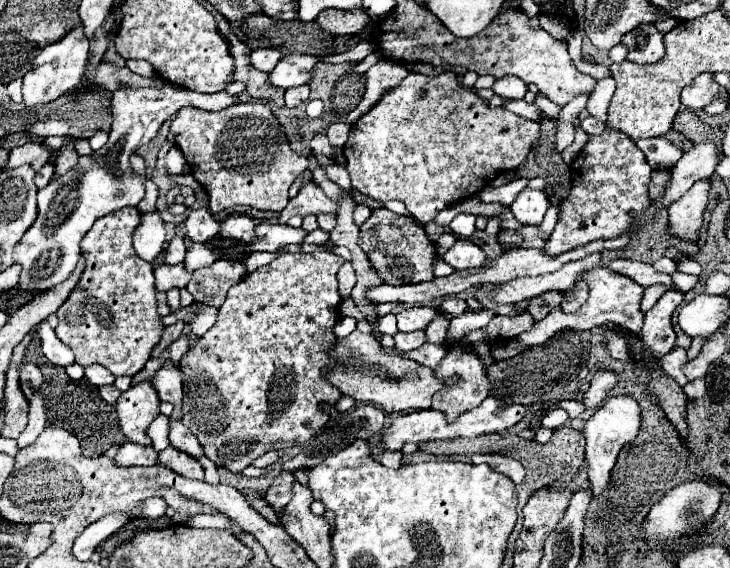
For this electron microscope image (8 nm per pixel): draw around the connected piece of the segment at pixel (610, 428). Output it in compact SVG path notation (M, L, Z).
M622 394L608 398L584 424L584 438L586 438L586 460L588 460L588 480L592 482L594 494L600 494L608 486L610 470L616 464L616 456L620 448L632 442L640 432L640 406L636 398Z

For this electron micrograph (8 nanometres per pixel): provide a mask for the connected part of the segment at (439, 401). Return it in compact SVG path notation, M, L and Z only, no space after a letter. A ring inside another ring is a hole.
M452 344L448 348L446 358L436 368L436 374L442 376L442 378L456 374L456 376L460 376L460 380L456 384L448 384L442 390L438 390L434 394L434 398L432 398L432 408L444 412L448 416L448 420L454 420L460 412L466 412L466 410L476 408L490 394L490 390L492 390L492 384L488 382L488 378L482 372L482 368L484 368L484 364L478 360L478 356L470 348L464 348L460 344Z

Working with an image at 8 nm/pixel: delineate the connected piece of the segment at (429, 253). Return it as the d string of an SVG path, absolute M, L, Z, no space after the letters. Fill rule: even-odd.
M386 208L372 210L370 218L360 226L358 246L366 252L372 268L386 284L418 284L432 280L432 262L436 258L436 246L428 240L424 228L414 224L410 216L398 216Z

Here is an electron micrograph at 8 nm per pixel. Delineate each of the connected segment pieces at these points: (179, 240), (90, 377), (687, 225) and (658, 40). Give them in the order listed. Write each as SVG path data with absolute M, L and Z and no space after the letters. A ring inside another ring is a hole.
M174 236L166 248L166 264L180 264L186 256L186 244L182 236Z
M86 366L84 368L84 376L88 382L92 382L94 386L104 386L104 384L114 384L114 376L112 372L108 372L104 366Z
M698 180L682 198L678 198L674 204L668 208L668 218L670 218L670 232L678 238L696 242L698 230L702 226L702 212L708 202L708 190L710 190L710 180Z
M642 24L640 28L622 36L622 44L630 48L628 60L638 64L658 62L664 56L664 34L654 24Z

